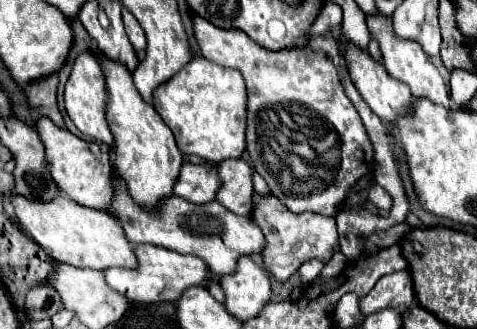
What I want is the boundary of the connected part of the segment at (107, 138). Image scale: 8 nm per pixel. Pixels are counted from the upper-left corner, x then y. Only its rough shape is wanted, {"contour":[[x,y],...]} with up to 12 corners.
{"contour":[[85,50],[65,84],[65,110],[85,136],[111,146],[105,80]]}

